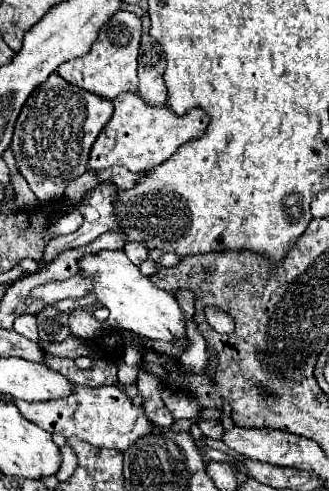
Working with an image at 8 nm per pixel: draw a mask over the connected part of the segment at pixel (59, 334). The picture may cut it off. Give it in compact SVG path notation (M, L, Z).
M45 305L37 313L37 329L39 337L45 341L65 341L69 337L67 315L61 313L55 305Z

